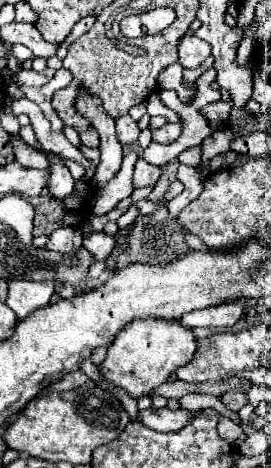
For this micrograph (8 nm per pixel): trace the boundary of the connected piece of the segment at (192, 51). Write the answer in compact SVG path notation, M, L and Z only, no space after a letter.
M185 35L181 41L179 41L179 63L185 67L185 69L197 69L201 67L201 63L211 55L211 47L195 37L195 35Z

